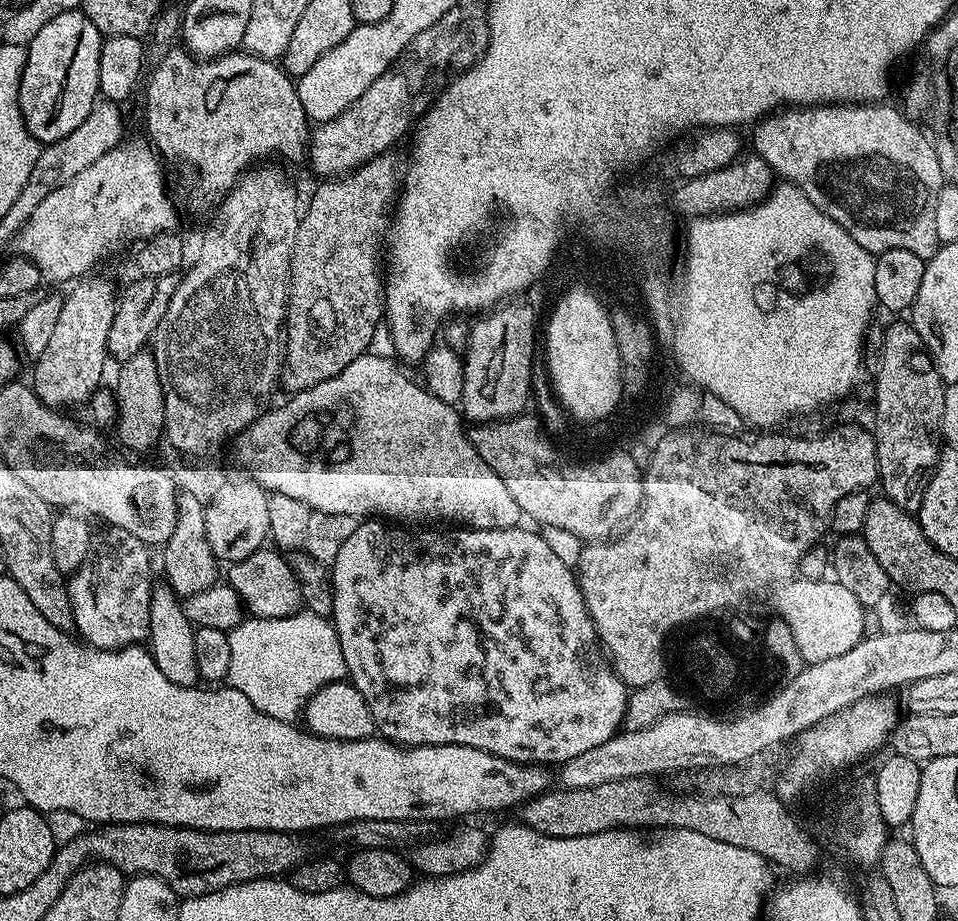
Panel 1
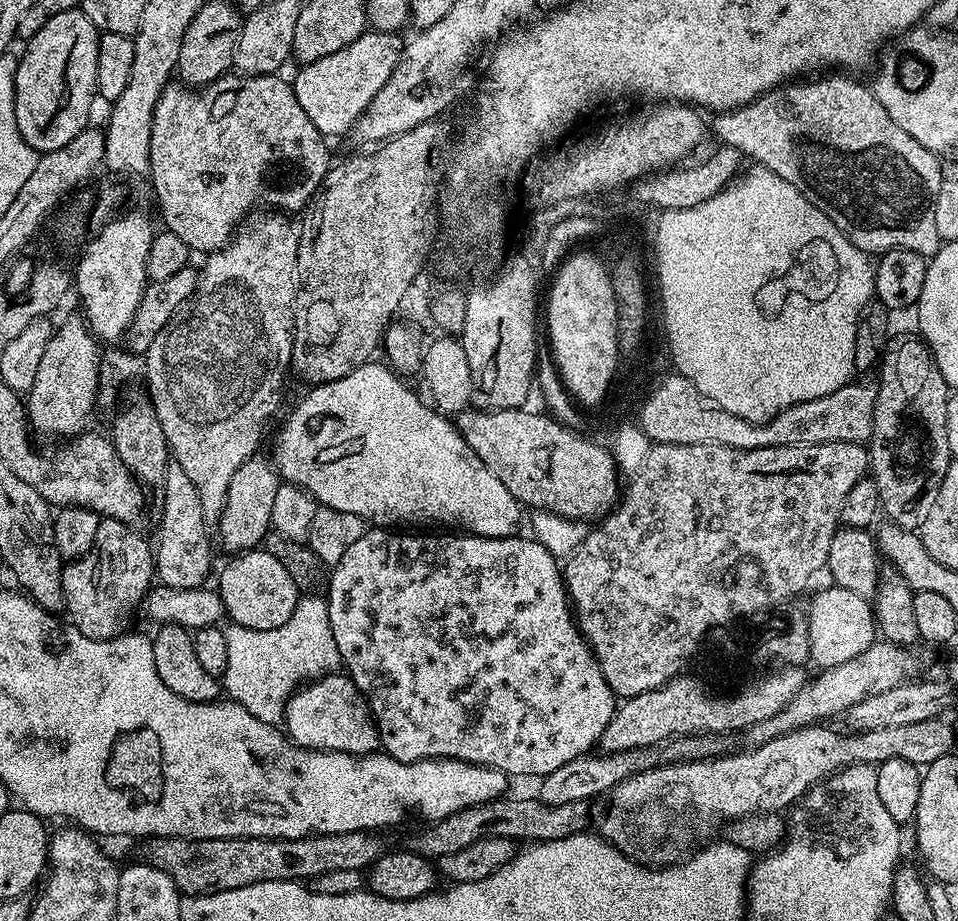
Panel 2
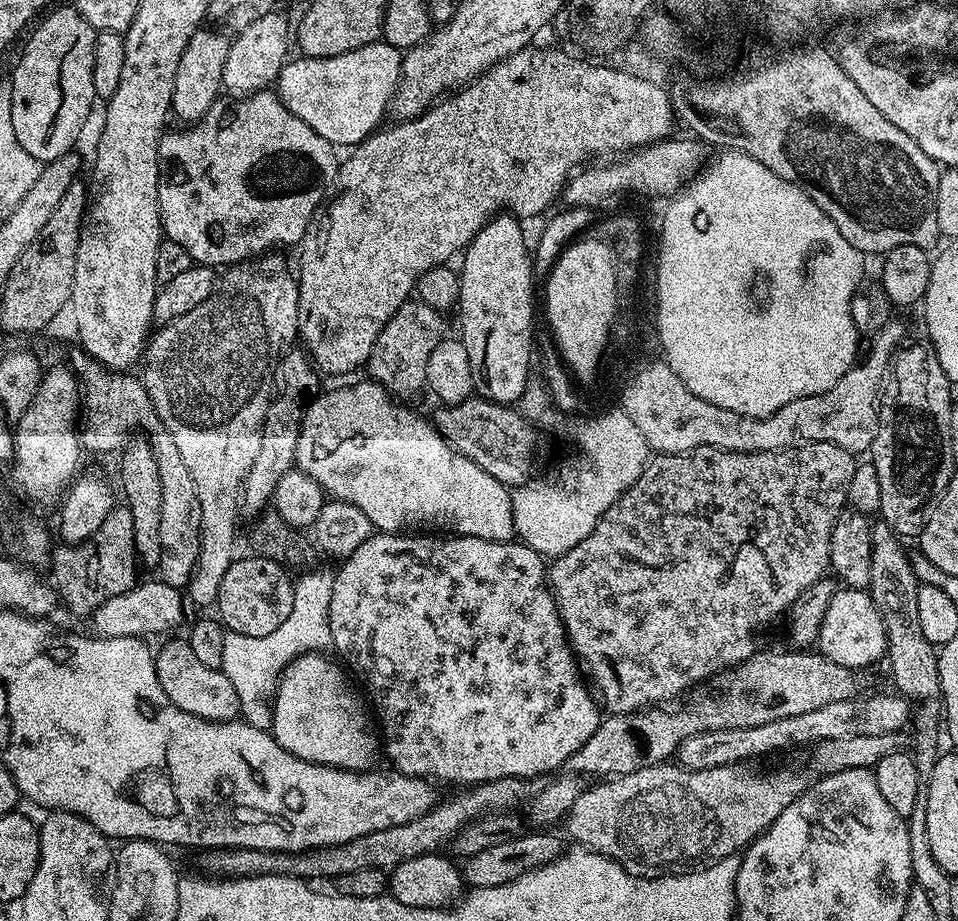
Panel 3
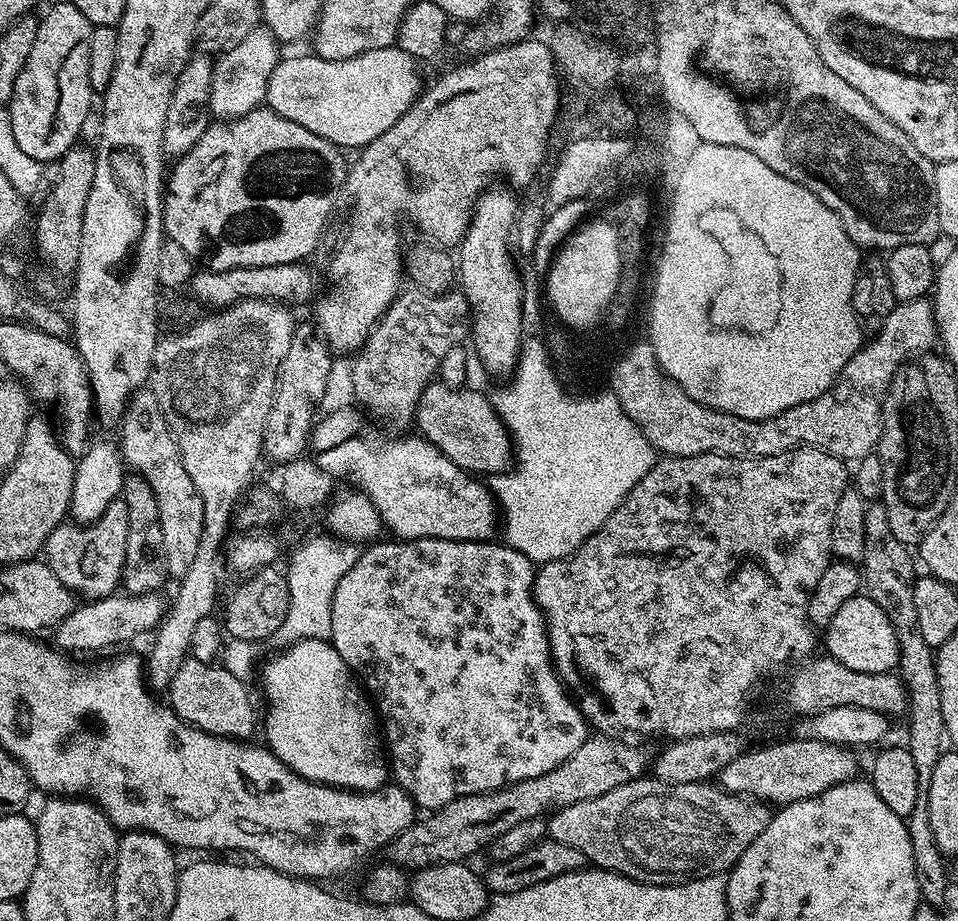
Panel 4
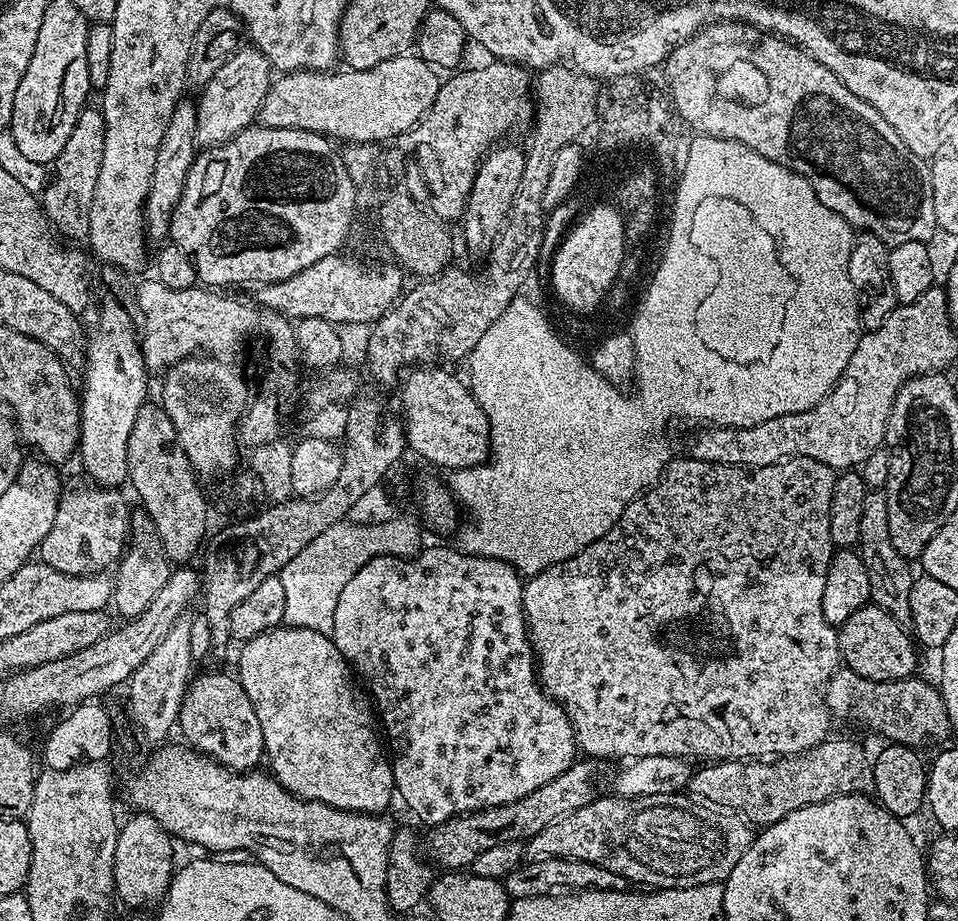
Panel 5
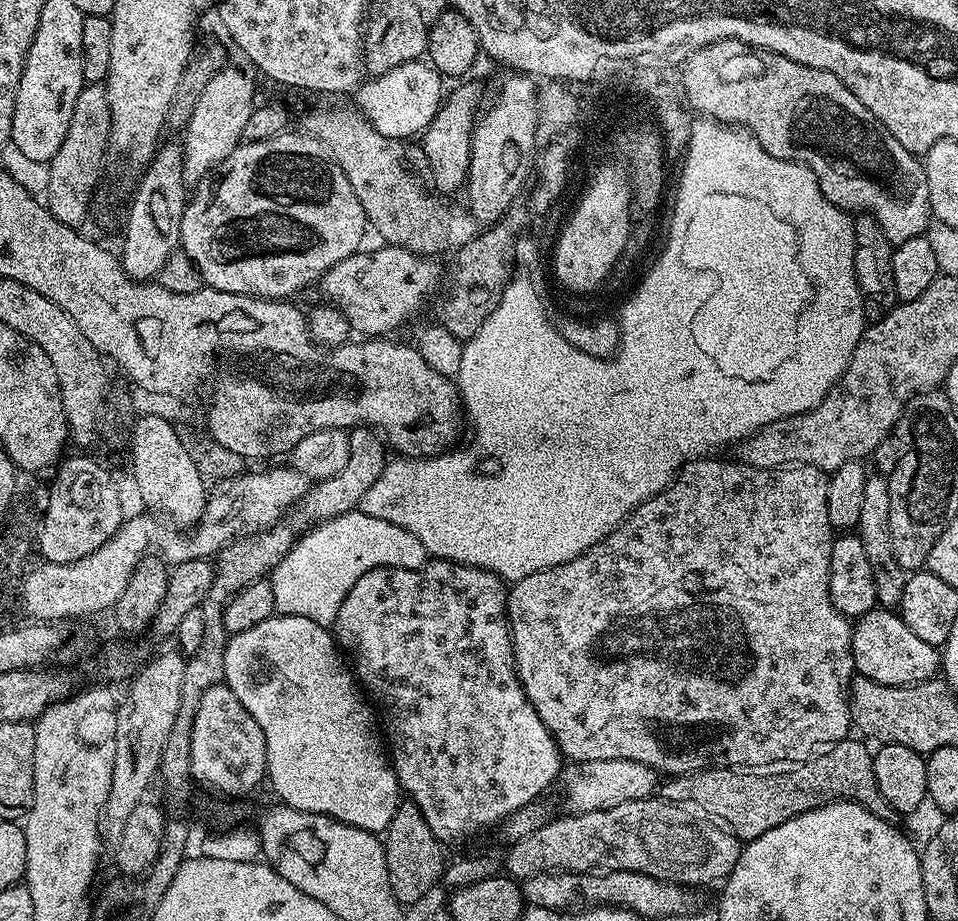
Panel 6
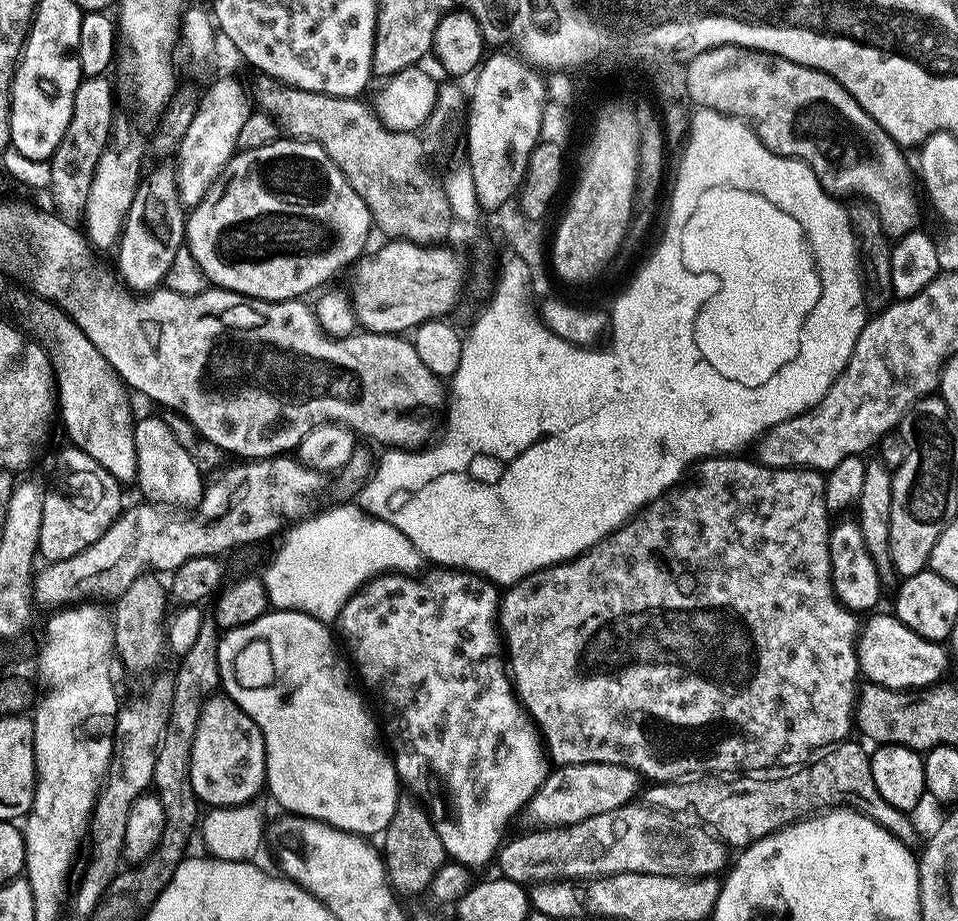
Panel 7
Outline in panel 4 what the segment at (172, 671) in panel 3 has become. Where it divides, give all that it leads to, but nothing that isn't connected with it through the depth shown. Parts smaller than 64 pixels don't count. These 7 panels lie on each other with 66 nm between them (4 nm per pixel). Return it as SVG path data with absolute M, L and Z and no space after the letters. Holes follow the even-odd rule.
M189 658L172 679L166 696L172 699L170 707L181 722L211 736L244 742L258 728L258 716L252 713L252 700L248 697L247 688L245 681L234 678L234 674L219 663L203 664Z

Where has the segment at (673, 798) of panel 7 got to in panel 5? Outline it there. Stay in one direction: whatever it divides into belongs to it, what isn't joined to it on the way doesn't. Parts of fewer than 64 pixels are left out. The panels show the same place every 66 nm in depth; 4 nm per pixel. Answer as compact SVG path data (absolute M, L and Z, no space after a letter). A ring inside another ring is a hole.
M829 738L809 749L808 752L802 752L798 756L776 758L771 762L761 762L759 759L749 758L745 761L708 762L700 767L704 768L697 767L688 780L687 791L697 801L707 802L709 805L719 806L721 809L735 810L737 813L743 814L756 826L767 826L778 822L782 818L786 818L786 814L790 814L794 810L802 810L802 806L826 802L835 796L868 794L874 789L870 752L868 756L867 750L856 740Z

